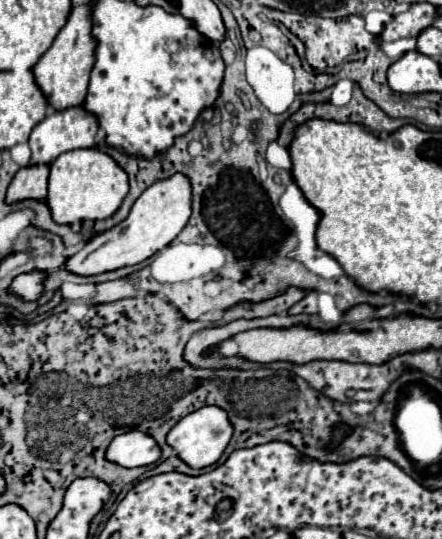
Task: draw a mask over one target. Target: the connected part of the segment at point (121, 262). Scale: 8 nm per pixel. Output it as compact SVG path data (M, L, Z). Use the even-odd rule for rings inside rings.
M176 173L168 179L150 185L134 203L130 215L120 225L90 239L78 253L66 259L64 267L76 275L100 275L106 271L116 271L122 267L138 265L164 249L186 225L186 217L192 213L192 192L186 175Z

